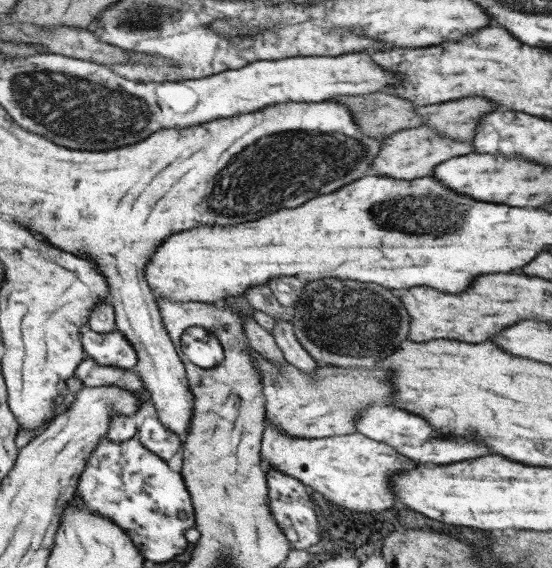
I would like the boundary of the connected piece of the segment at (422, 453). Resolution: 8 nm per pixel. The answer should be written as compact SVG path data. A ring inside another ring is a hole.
M373 404L363 408L359 412L359 418L355 420L355 429L357 429L355 433L366 435L369 439L375 439L379 443L387 443L389 447L396 449L399 455L426 465L447 465L491 454L487 445L481 441L447 439L447 435L442 436L439 431L435 431L435 427L431 427L431 423L427 423L427 419L423 419L421 415L389 405Z

